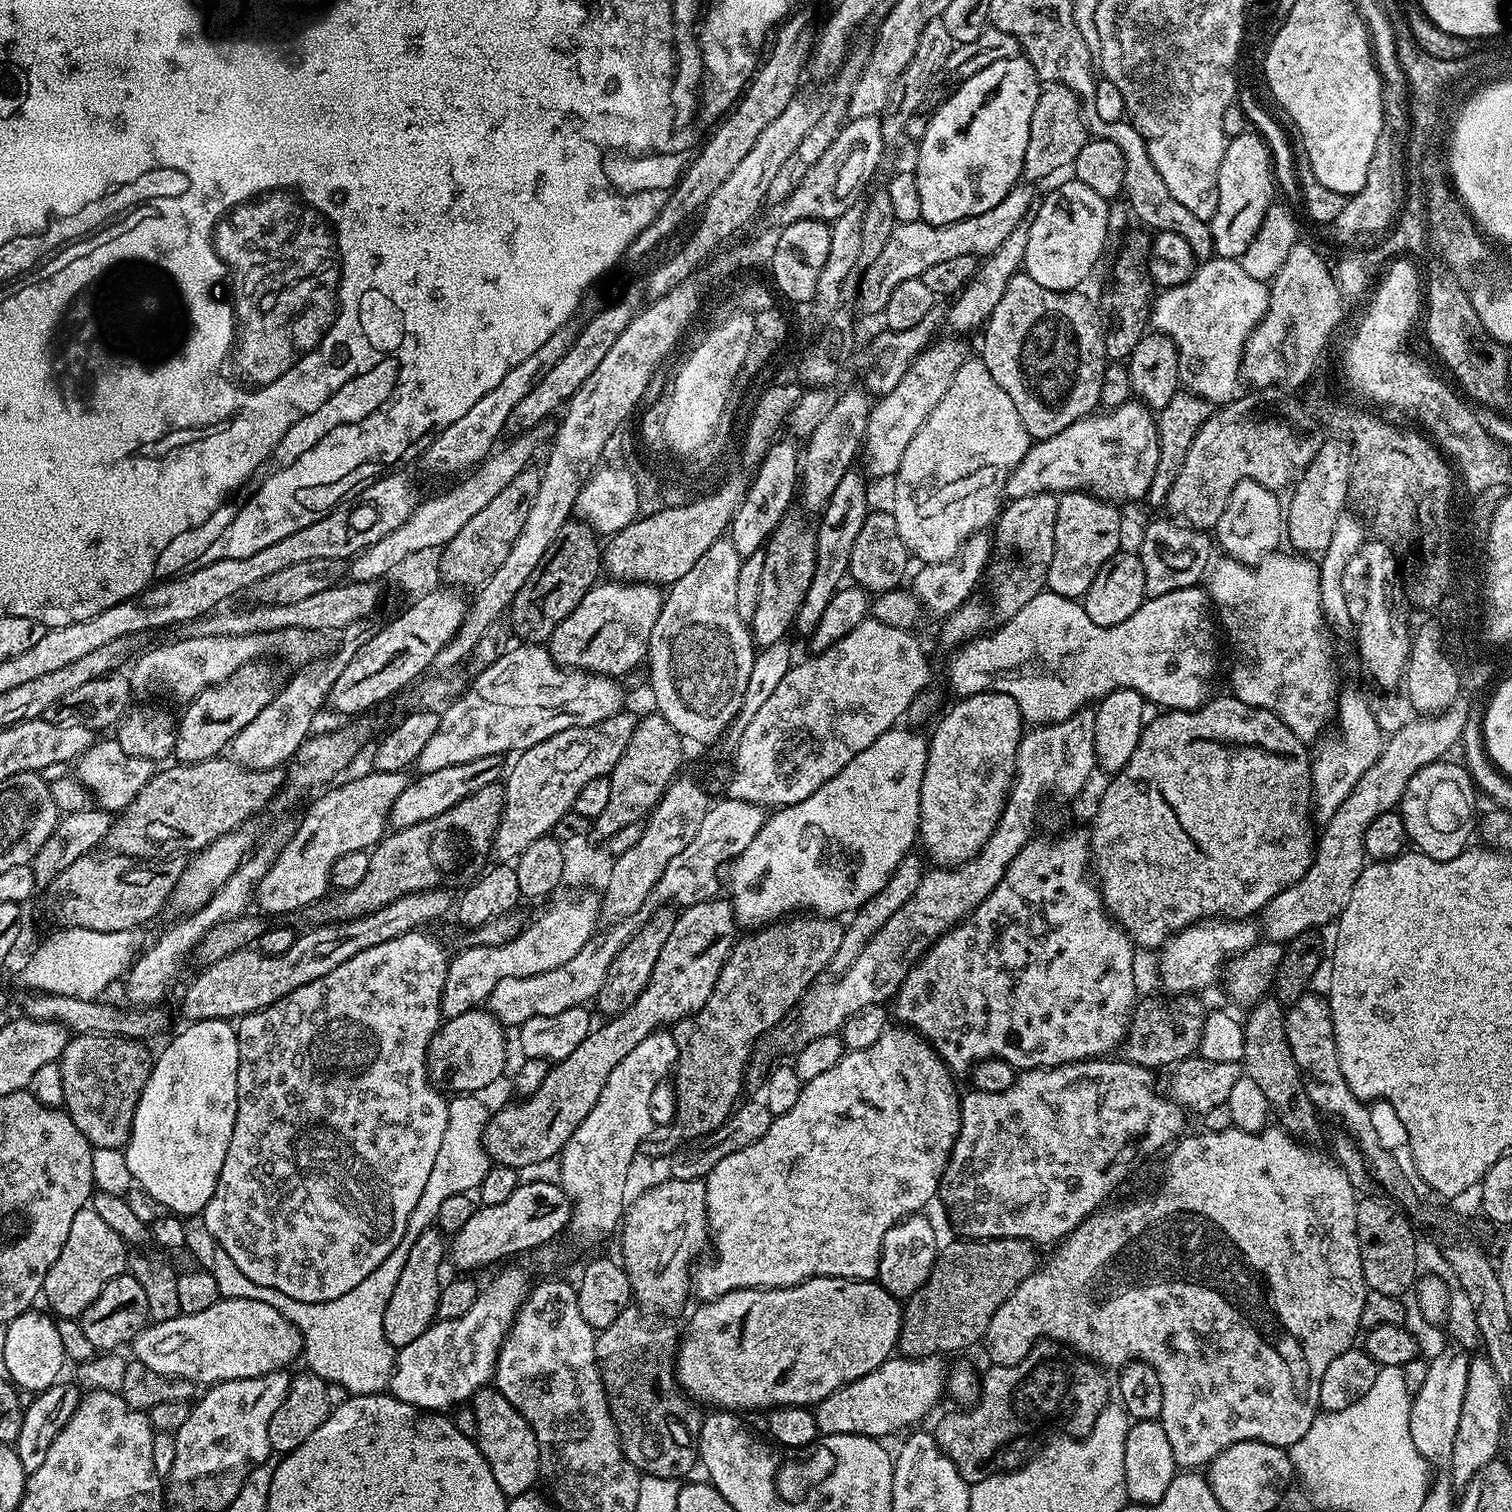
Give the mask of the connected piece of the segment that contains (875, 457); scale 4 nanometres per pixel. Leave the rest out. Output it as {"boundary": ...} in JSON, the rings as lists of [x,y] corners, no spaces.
{"boundary":[[[939,339],[930,344],[917,360],[902,374],[902,382],[894,386],[886,395],[879,397],[871,405],[869,414],[868,432],[864,438],[862,460],[868,463],[866,472],[869,477],[888,476],[895,477],[898,466],[902,462],[902,454],[906,454],[906,446],[914,439],[914,434],[930,418],[930,410],[942,402],[946,390],[950,390],[950,382],[954,382],[954,374],[958,374],[958,366],[966,358],[963,339]]]}

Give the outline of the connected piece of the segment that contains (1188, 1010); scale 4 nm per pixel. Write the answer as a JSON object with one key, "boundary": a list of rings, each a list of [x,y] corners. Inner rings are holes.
{"boundary":[[[1180,998],[1172,1004],[1172,1012],[1164,1004],[1156,1000],[1141,999],[1132,1010],[1132,1019],[1128,1025],[1128,1034],[1122,1045],[1123,1059],[1143,1068],[1159,1070],[1175,1066],[1181,1060],[1189,1059],[1199,1049],[1200,1030],[1202,1027],[1202,1012],[1192,1004],[1184,1006]],[[1178,1021],[1186,1021],[1182,1025]]]}

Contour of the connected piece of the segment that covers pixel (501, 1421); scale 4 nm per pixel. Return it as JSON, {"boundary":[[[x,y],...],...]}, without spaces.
{"boundary":[[[495,1386],[478,1390],[470,1401],[471,1408],[472,1416],[476,1419],[475,1442],[486,1458],[490,1474],[494,1474],[494,1482],[498,1482],[502,1494],[511,1498],[533,1491],[532,1483],[535,1480],[537,1483],[540,1476],[540,1451],[534,1430],[530,1430],[526,1418],[522,1418],[522,1414],[518,1414],[518,1410],[506,1402]]]}

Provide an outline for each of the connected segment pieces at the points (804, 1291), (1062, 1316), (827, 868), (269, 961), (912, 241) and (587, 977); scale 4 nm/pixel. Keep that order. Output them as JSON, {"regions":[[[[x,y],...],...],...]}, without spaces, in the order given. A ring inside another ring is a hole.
{"regions":[[[[812,1276],[800,1284],[789,1288],[739,1288],[733,1292],[722,1294],[716,1300],[709,1300],[699,1305],[700,1309],[692,1316],[692,1321],[682,1332],[680,1346],[676,1350],[676,1380],[693,1401],[701,1405],[712,1404],[713,1409],[727,1410],[737,1414],[752,1412],[755,1408],[771,1410],[774,1408],[790,1408],[793,1406],[815,1406],[821,1400],[834,1394],[842,1386],[870,1374],[882,1362],[886,1362],[897,1351],[900,1343],[900,1317],[902,1304],[895,1296],[891,1296],[879,1282],[871,1280],[847,1280],[833,1276]]],[[[1265,1126],[1259,1130],[1245,1130],[1238,1127],[1230,1127],[1221,1132],[1197,1131],[1197,1136],[1188,1136],[1184,1134],[1179,1137],[1171,1145],[1170,1151],[1167,1153],[1168,1165],[1164,1168],[1164,1181],[1160,1184],[1160,1189],[1153,1196],[1148,1196],[1145,1200],[1128,1200],[1125,1204],[1116,1204],[1113,1208],[1109,1206],[1101,1207],[1099,1210],[1087,1216],[1070,1235],[1065,1236],[1051,1249],[1052,1253],[1048,1256],[1048,1261],[1041,1263],[1036,1271],[1031,1272],[1013,1292],[1010,1298],[1006,1298],[1002,1302],[1002,1306],[998,1306],[998,1310],[994,1314],[994,1318],[990,1318],[990,1326],[988,1333],[985,1334],[982,1341],[983,1347],[988,1347],[989,1361],[992,1364],[1001,1364],[1002,1366],[1010,1366],[1016,1364],[1022,1358],[1028,1356],[1028,1351],[1034,1347],[1037,1342],[1059,1342],[1078,1352],[1082,1356],[1087,1356],[1089,1360],[1103,1366],[1105,1369],[1119,1369],[1121,1366],[1130,1363],[1131,1360],[1141,1360],[1150,1366],[1154,1366],[1154,1370],[1158,1374],[1158,1379],[1162,1382],[1162,1414],[1159,1422],[1166,1430],[1166,1438],[1170,1438],[1170,1450],[1174,1450],[1174,1458],[1177,1465],[1184,1470],[1200,1470],[1211,1464],[1212,1460],[1218,1454],[1222,1454],[1222,1450],[1226,1450],[1230,1446],[1234,1446],[1238,1442],[1246,1442],[1247,1440],[1257,1440],[1258,1442],[1266,1442],[1270,1446],[1278,1446],[1279,1448],[1288,1450],[1293,1444],[1298,1443],[1306,1434],[1306,1430],[1310,1430],[1310,1426],[1316,1421],[1318,1413],[1321,1411],[1320,1406],[1320,1387],[1322,1386],[1322,1374],[1326,1374],[1326,1366],[1330,1366],[1330,1362],[1334,1358],[1338,1358],[1338,1354],[1342,1354],[1348,1348],[1353,1347],[1357,1343],[1356,1331],[1361,1331],[1362,1310],[1364,1304],[1369,1298],[1368,1287],[1364,1281],[1362,1274],[1362,1254],[1358,1246],[1358,1234],[1356,1233],[1356,1206],[1358,1203],[1358,1189],[1352,1185],[1350,1178],[1344,1172],[1343,1168],[1336,1163],[1331,1155],[1323,1156],[1320,1152],[1311,1152],[1307,1143],[1301,1142],[1285,1132],[1279,1126]]],[[[897,726],[874,738],[862,754],[850,758],[850,762],[846,762],[830,782],[818,786],[810,798],[777,807],[765,819],[754,842],[731,861],[726,872],[726,888],[732,891],[732,909],[741,929],[755,930],[805,910],[817,916],[840,918],[843,912],[851,914],[861,908],[886,886],[898,862],[913,851],[912,843],[917,843],[920,830],[920,791],[929,737],[904,727]]],[[[447,887],[427,888],[425,892],[415,892],[394,902],[390,906],[382,906],[382,910],[374,910],[374,914],[366,914],[362,918],[354,918],[334,924],[312,926],[297,935],[294,946],[286,950],[286,954],[265,956],[255,947],[249,946],[230,954],[226,958],[209,963],[192,985],[184,992],[184,1001],[180,1004],[180,1012],[185,1021],[226,1020],[235,1021],[242,1016],[262,1010],[298,990],[298,986],[306,986],[306,982],[318,982],[318,978],[326,978],[330,970],[338,970],[342,962],[350,962],[354,954],[362,954],[362,950],[370,950],[370,946],[382,946],[382,942],[390,942],[407,932],[427,929],[427,924],[440,920],[448,911],[453,911],[454,896],[448,893]]],[[[1021,182],[1010,190],[1010,194],[1006,194],[1006,198],[1002,198],[1002,202],[998,202],[998,206],[994,206],[994,210],[962,218],[953,224],[927,224],[922,219],[909,224],[897,223],[890,234],[890,240],[882,249],[882,254],[870,264],[861,278],[859,311],[864,311],[868,316],[879,317],[886,302],[890,302],[890,294],[894,289],[907,280],[918,280],[923,272],[930,270],[930,266],[938,266],[938,262],[950,262],[963,256],[983,258],[998,250],[1002,241],[1029,219],[1034,208],[1032,188],[1031,183]]],[[[632,918],[613,923],[609,927],[612,928],[609,932],[600,930],[591,936],[586,946],[582,946],[582,950],[574,954],[574,958],[570,958],[570,962],[566,962],[565,965],[533,976],[503,979],[502,982],[498,982],[494,990],[491,990],[486,1001],[487,1011],[491,1012],[501,1024],[516,1030],[530,1018],[562,1014],[562,1010],[578,1008],[595,1001],[618,950],[626,946],[628,939],[636,933],[637,927],[637,921]]]]}

